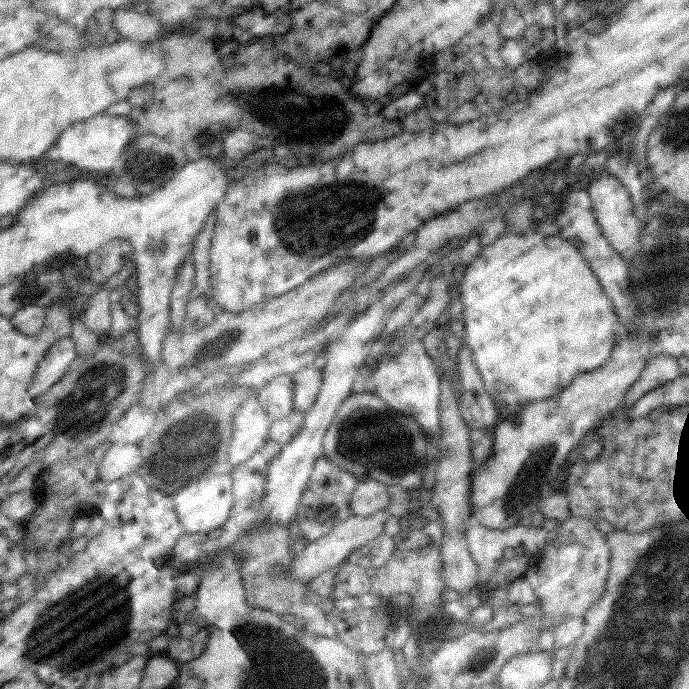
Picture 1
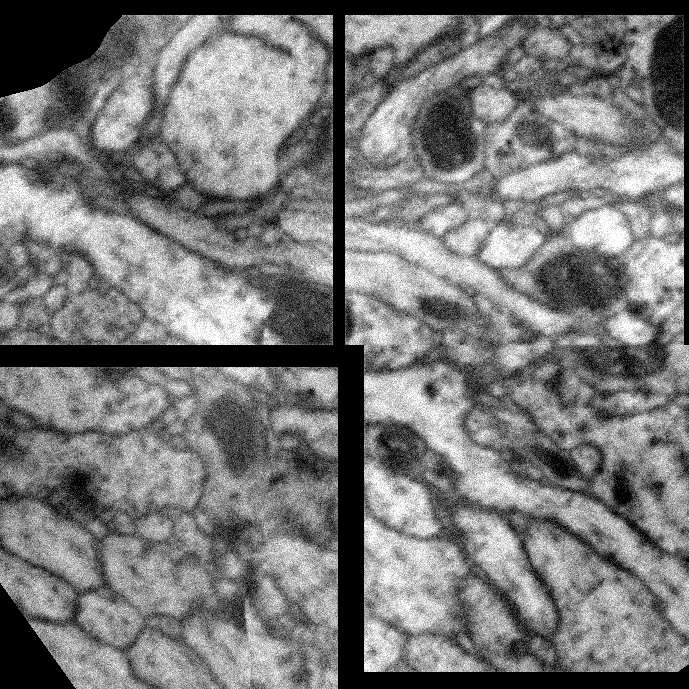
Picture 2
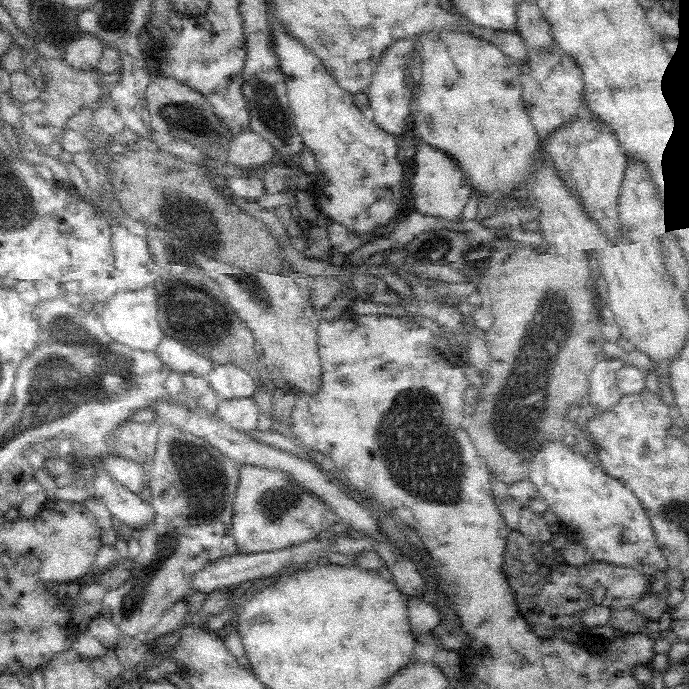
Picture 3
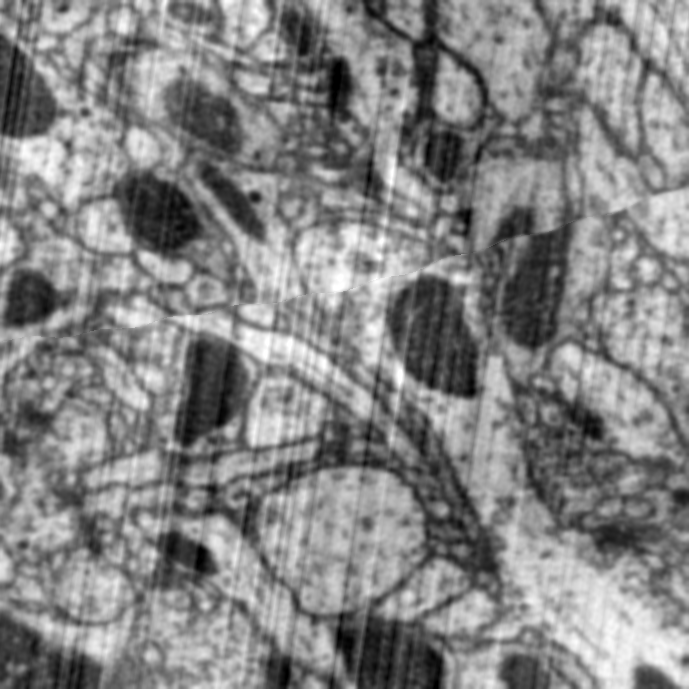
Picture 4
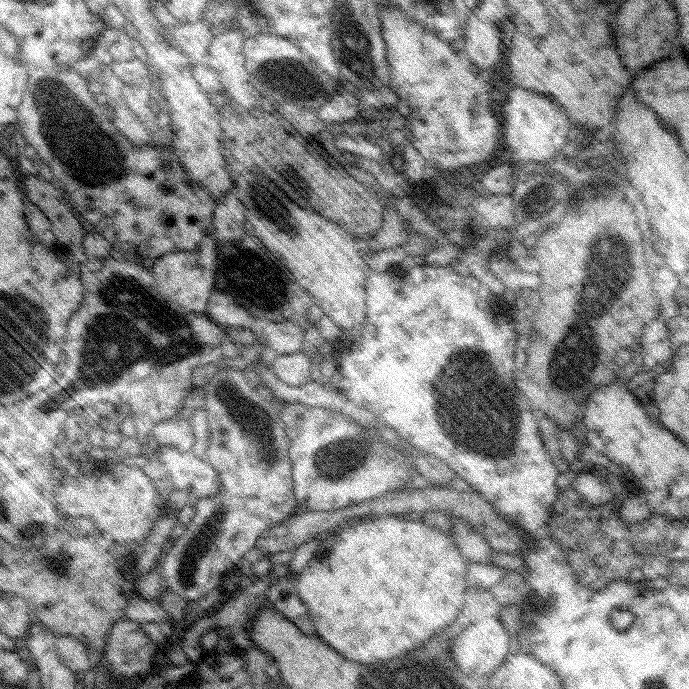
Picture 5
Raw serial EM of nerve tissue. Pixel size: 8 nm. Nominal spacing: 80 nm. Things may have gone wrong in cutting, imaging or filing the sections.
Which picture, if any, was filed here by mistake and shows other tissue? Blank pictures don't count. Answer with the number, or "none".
none

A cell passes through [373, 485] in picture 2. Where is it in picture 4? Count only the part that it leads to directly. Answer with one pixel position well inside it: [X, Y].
[457, 95]

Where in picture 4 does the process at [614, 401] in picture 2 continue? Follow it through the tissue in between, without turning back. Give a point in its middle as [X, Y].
[254, 83]

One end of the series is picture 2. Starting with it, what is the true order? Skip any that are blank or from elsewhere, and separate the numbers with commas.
2, 1, 4, 3, 5

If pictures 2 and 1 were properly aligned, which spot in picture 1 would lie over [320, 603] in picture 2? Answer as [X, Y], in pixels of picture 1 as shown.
[91, 58]

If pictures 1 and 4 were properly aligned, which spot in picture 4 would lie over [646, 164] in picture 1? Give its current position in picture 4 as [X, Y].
[498, 647]

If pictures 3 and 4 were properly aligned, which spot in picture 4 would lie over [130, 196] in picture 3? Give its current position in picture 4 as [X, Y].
[146, 97]

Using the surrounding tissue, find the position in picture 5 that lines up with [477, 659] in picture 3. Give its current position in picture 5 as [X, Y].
[535, 614]

